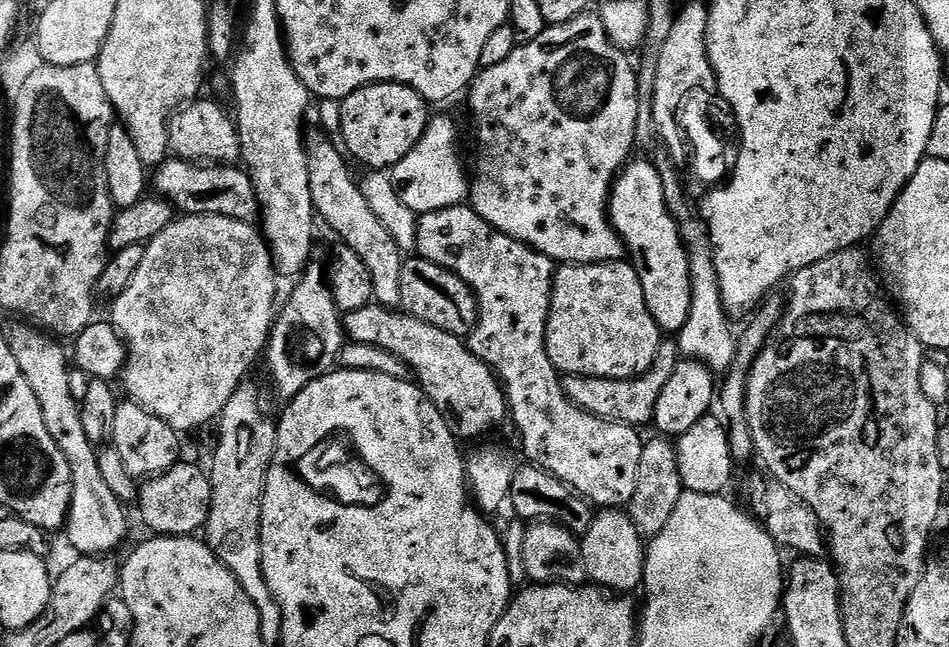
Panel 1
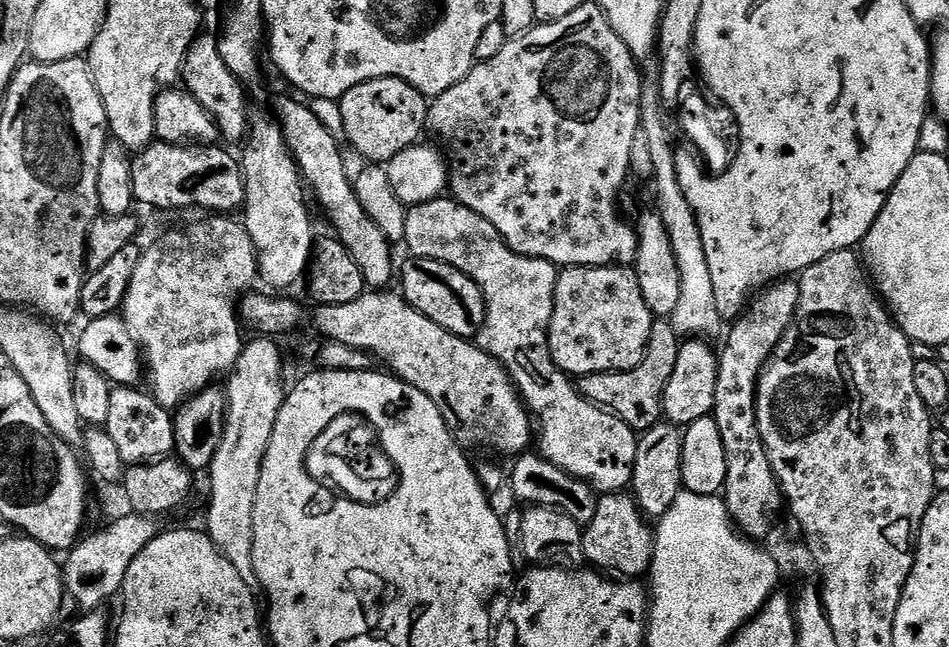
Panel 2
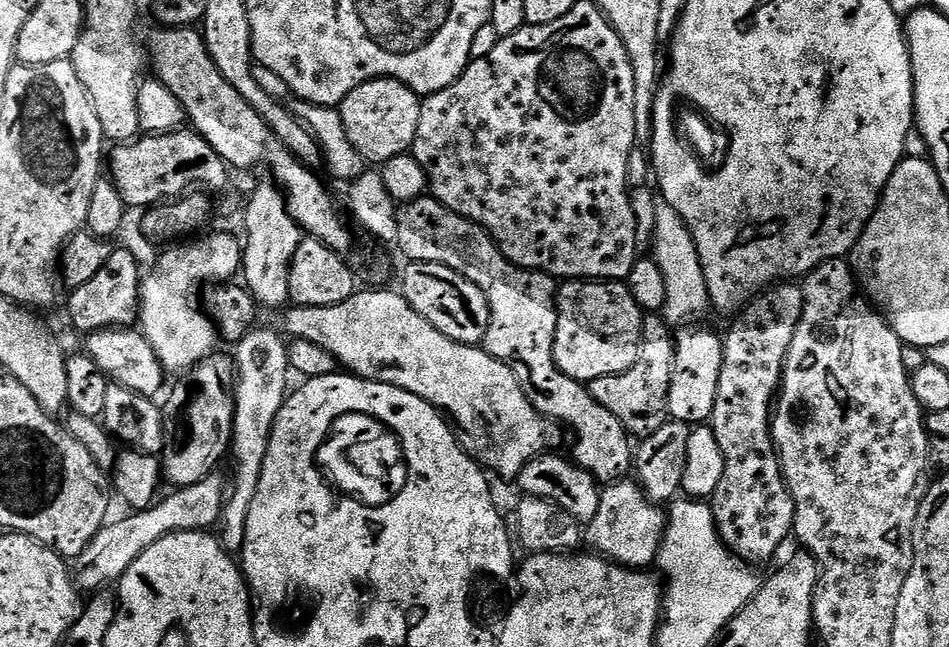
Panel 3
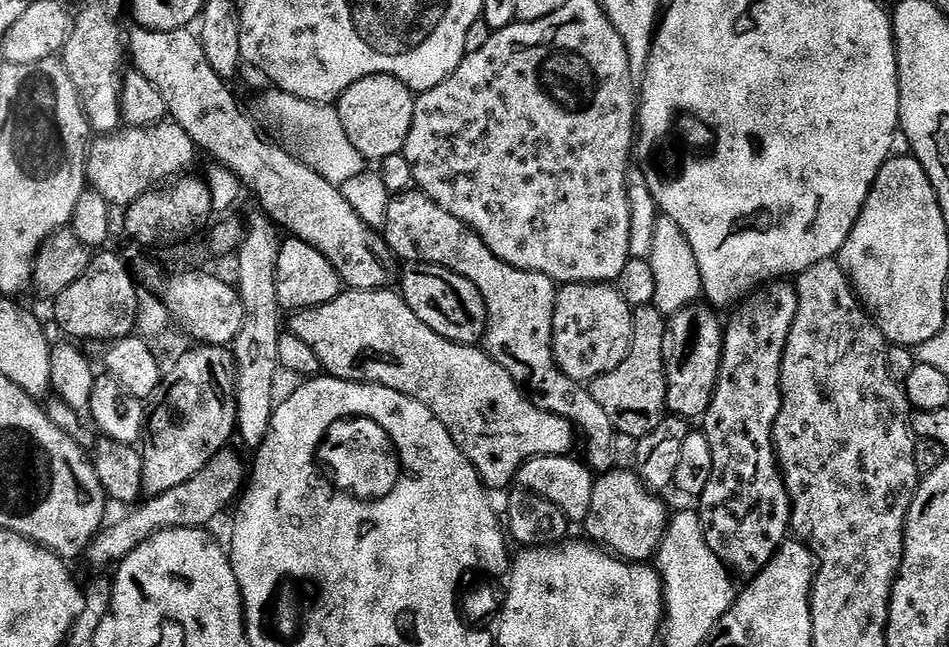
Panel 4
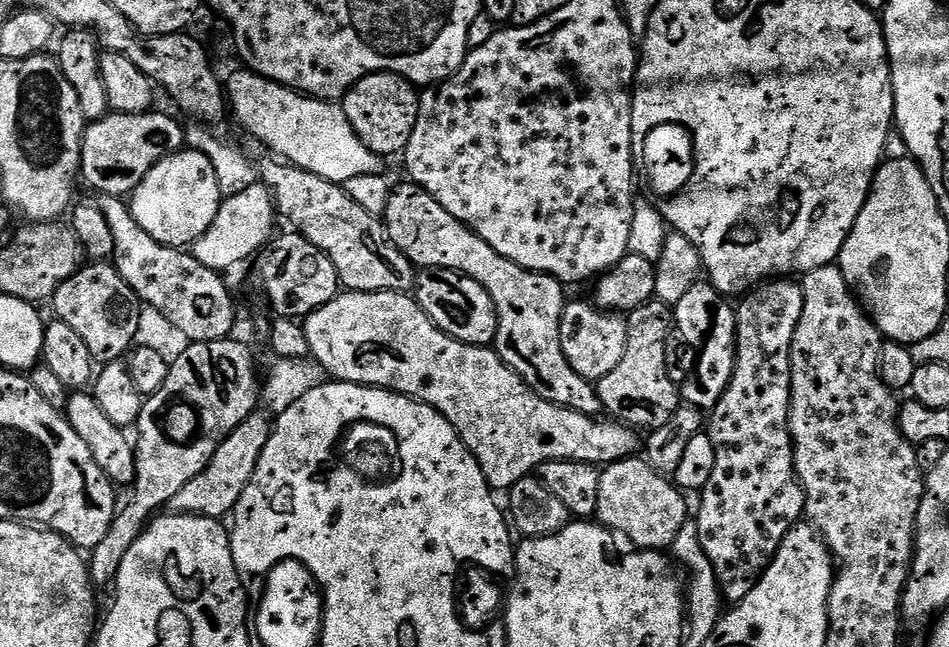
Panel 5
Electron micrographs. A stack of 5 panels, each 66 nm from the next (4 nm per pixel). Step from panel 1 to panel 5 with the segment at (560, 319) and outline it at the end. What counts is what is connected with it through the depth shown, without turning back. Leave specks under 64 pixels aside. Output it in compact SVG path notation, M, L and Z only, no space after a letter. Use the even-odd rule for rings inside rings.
M576 300L565 303L564 313L562 314L562 322L560 323L560 337L562 338L562 354L566 354L566 362L570 362L570 366L574 366L576 373L584 380L595 382L601 380L606 374L610 374L610 370L614 370L614 366L618 366L618 362L622 362L622 354L626 354L626 338L628 337L628 321L623 315L607 311L596 307L595 303L588 302L583 304L582 301Z

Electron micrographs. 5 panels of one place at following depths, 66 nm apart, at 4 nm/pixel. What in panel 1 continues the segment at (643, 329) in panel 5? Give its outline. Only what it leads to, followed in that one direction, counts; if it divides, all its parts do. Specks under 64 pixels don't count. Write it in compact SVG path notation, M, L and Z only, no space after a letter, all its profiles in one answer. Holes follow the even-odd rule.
M661 343L651 368L641 372L639 376L633 376L631 380L611 380L610 378L598 378L597 376L570 376L565 375L562 380L564 394L569 403L591 416L597 416L603 420L613 420L615 424L629 426L641 426L648 424L652 408L656 405L658 394L662 386L670 378L670 374L676 369L678 363L678 349L675 343Z

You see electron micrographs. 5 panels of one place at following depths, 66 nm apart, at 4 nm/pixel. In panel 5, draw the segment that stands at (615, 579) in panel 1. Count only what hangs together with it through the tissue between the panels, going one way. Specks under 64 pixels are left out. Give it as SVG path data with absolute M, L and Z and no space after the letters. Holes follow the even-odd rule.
M646 459L615 460L601 471L595 519L613 533L621 532L637 549L668 550L678 538L678 530L682 530L682 526L690 520L690 508L688 512L688 504L684 499L685 493L667 475L656 472Z

